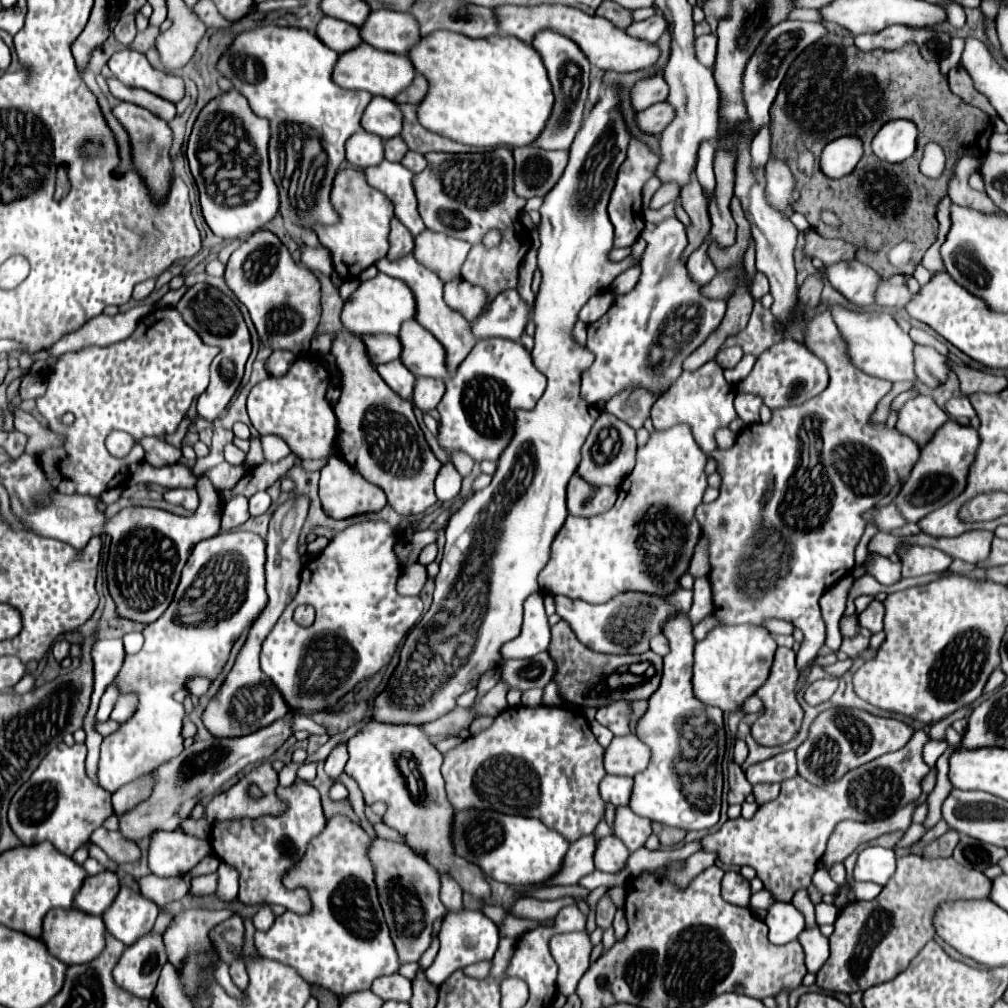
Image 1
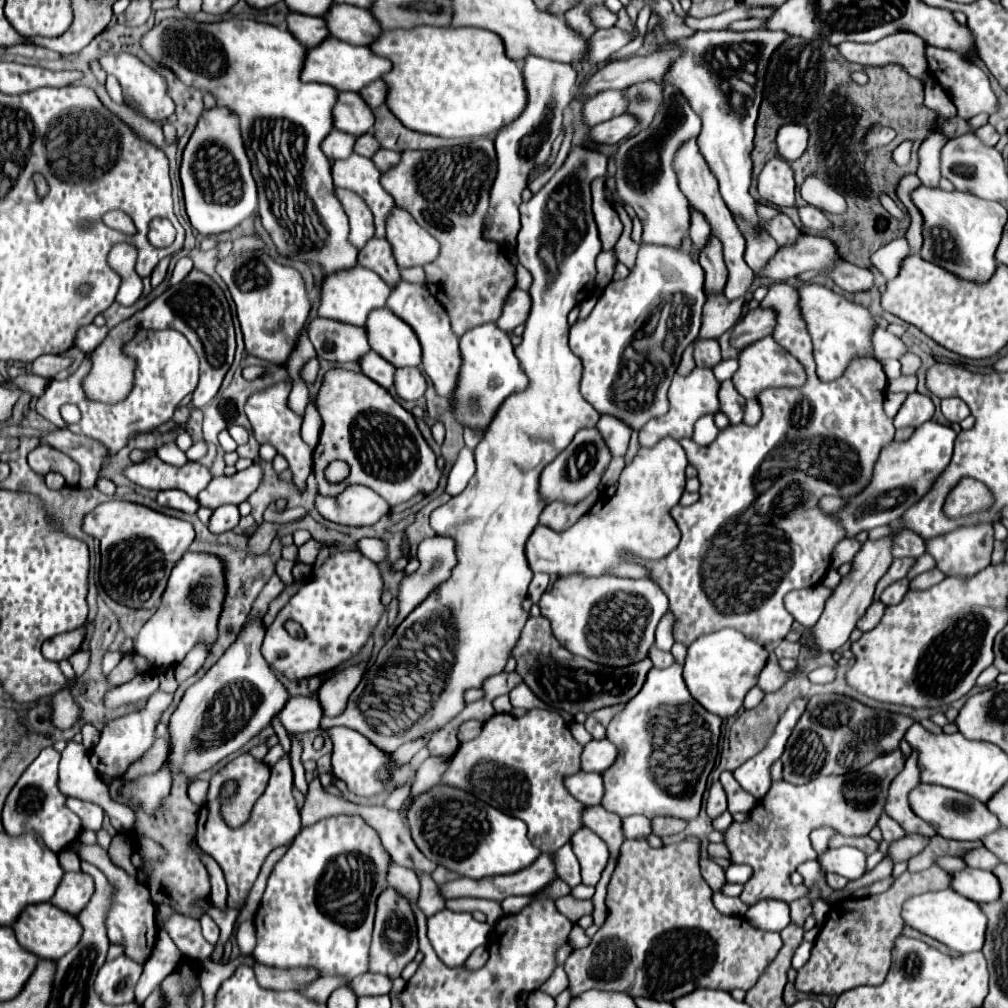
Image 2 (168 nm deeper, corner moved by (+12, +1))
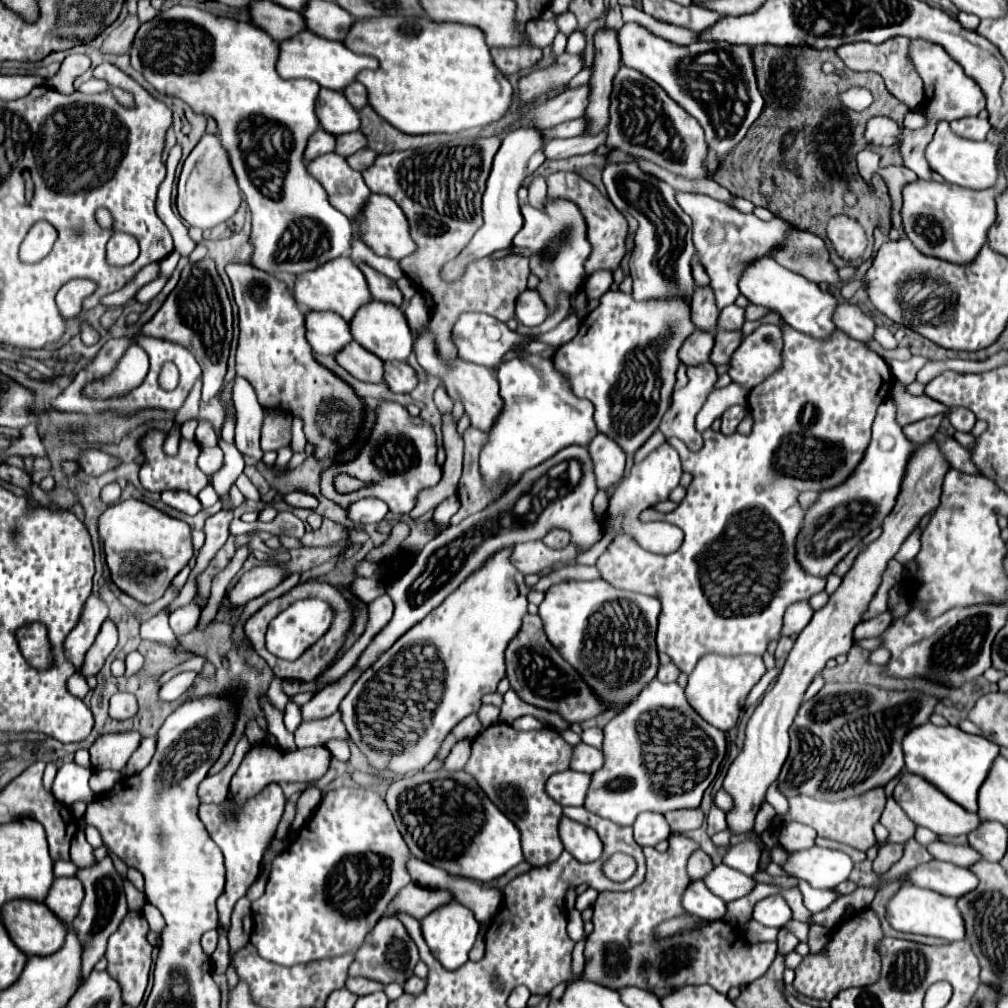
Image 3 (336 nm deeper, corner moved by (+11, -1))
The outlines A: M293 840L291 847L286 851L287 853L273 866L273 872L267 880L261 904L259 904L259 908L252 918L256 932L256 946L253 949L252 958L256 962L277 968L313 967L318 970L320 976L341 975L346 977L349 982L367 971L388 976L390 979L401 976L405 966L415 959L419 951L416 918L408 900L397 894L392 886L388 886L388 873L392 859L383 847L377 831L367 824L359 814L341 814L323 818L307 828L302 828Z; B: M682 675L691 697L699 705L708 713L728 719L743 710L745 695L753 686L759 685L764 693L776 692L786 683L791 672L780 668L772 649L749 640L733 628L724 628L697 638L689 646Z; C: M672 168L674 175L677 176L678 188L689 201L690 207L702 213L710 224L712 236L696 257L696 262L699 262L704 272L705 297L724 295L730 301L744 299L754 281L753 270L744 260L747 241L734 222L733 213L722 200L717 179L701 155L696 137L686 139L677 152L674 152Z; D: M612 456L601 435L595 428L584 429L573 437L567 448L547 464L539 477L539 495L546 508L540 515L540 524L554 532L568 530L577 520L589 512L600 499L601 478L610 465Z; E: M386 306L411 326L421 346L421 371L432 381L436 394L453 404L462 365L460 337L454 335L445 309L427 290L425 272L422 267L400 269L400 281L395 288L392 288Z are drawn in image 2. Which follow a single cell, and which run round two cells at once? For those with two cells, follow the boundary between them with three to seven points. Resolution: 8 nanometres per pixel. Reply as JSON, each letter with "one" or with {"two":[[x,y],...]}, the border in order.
{"A":{"two":[[388,886],[375,902],[375,915],[368,948],[368,970]]},"B":{"two":[[769,650],[767,659],[757,678],[758,684]]},"C":{"two":[[712,236],[721,244],[722,256],[726,266],[727,278],[723,288],[724,294]]},"D":{"two":[[598,489],[594,489],[584,499],[574,505],[561,501],[553,501],[546,505]]},"E":{"two":[[400,280],[403,279],[406,282],[422,283],[425,285]]}}

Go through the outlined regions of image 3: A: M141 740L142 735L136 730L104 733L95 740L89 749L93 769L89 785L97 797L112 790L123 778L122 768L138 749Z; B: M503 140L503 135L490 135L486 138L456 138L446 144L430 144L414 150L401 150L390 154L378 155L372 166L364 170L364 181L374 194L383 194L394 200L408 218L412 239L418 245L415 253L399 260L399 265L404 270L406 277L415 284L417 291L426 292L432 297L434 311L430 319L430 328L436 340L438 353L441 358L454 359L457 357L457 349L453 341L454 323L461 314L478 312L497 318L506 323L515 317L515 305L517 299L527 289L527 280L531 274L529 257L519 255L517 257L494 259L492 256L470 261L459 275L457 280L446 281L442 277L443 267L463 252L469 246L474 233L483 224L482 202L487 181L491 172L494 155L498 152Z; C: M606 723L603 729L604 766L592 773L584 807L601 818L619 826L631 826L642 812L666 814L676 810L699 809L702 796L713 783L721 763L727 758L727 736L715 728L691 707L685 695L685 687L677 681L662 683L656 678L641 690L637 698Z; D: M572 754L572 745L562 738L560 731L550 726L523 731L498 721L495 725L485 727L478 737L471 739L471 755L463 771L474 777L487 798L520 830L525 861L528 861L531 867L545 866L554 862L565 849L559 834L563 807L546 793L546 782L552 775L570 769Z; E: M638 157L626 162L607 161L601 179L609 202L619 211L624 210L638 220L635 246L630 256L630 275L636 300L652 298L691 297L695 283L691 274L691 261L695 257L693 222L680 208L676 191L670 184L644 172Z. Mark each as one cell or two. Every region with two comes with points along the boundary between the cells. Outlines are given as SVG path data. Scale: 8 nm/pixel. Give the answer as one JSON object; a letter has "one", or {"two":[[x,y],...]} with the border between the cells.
{"A":{"two":[[93,771],[102,768],[120,771]]},"B":"one","C":"one","D":"one","E":"one"}

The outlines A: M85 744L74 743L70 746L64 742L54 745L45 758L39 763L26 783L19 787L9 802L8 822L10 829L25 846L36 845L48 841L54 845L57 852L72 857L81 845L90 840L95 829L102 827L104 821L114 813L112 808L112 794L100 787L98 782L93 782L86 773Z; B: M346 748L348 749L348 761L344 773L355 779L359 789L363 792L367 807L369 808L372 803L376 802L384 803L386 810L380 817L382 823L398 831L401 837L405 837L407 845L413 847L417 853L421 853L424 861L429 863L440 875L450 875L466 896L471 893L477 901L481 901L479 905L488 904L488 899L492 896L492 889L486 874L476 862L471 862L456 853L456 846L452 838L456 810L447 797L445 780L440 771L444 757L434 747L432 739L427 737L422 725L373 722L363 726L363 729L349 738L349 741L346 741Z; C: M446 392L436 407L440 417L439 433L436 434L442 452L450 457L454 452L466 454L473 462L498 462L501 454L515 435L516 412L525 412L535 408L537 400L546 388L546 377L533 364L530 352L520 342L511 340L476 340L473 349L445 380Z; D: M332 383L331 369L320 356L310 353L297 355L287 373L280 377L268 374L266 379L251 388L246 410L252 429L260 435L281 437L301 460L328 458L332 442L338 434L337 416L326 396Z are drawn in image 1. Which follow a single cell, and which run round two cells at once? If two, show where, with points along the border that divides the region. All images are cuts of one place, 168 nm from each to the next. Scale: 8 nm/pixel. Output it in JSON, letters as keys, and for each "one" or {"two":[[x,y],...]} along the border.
{"A":"one","B":"one","C":"one","D":"one"}

